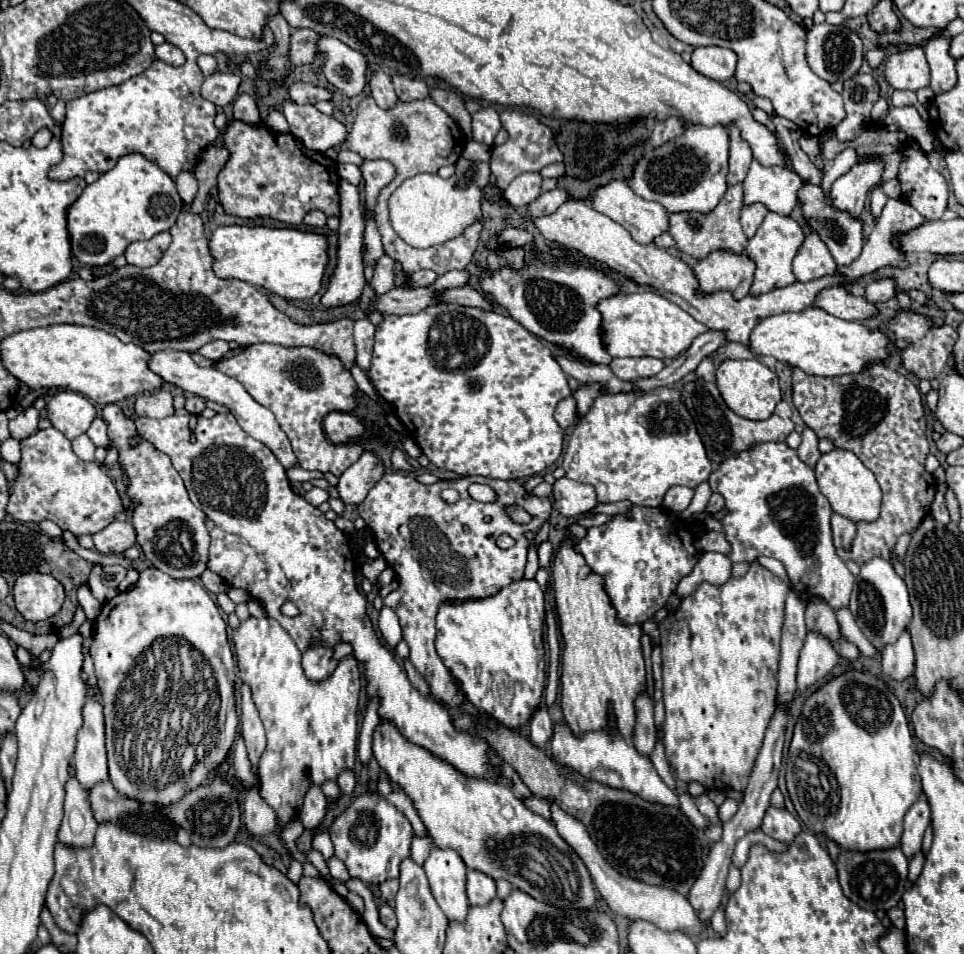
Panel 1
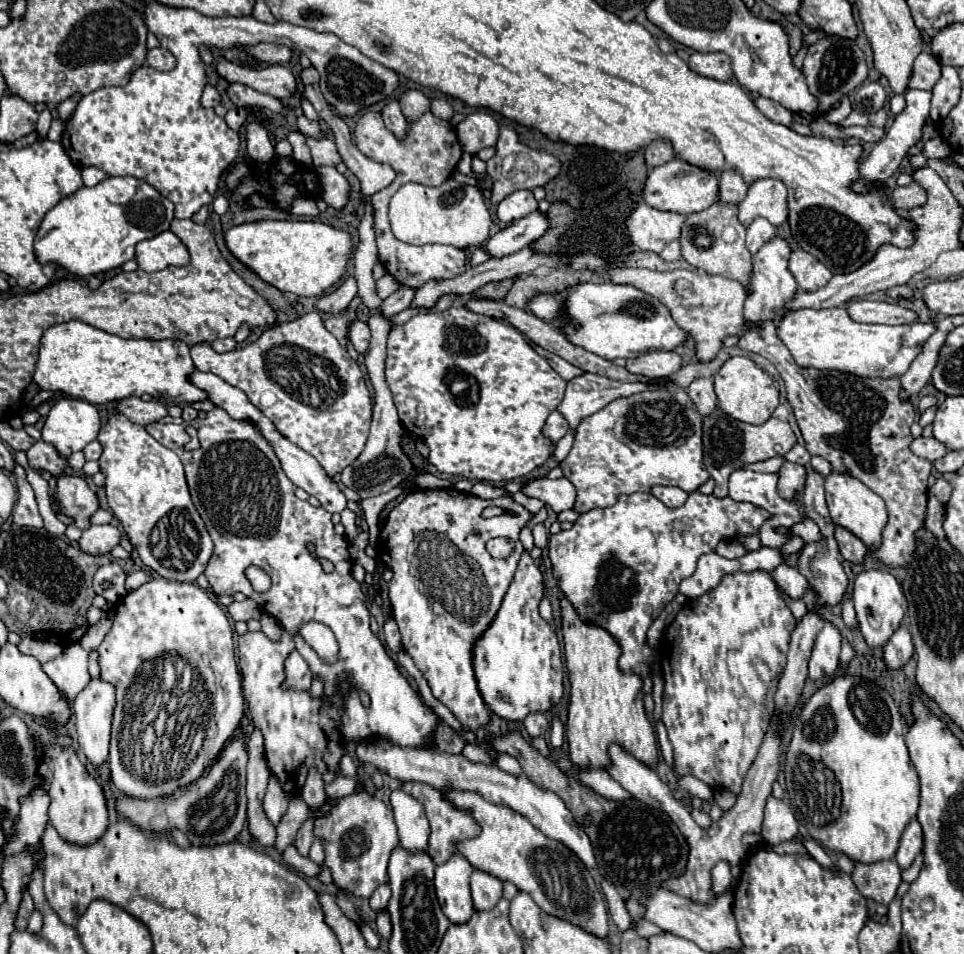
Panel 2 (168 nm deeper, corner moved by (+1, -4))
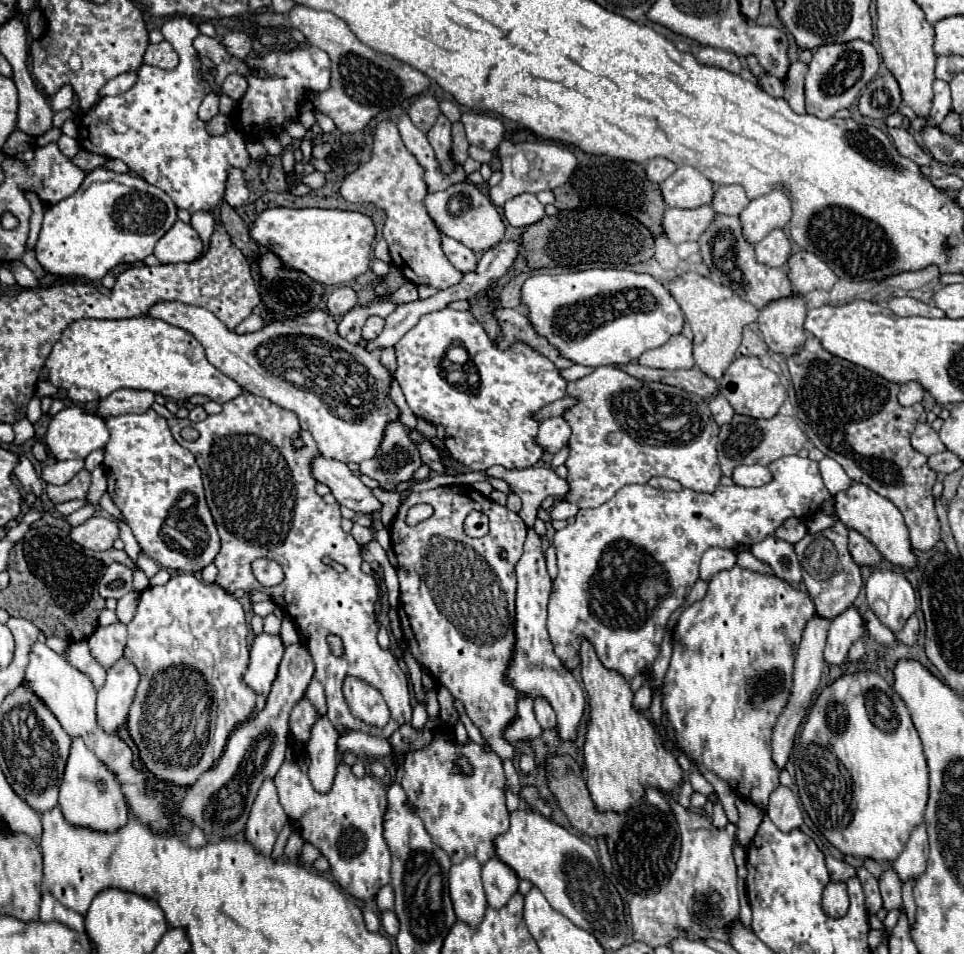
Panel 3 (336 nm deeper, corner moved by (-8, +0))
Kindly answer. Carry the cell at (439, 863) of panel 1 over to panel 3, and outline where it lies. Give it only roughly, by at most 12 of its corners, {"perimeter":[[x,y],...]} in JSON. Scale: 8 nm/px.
{"perimeter":[[480,863],[450,867],[456,917],[478,925],[486,911]]}

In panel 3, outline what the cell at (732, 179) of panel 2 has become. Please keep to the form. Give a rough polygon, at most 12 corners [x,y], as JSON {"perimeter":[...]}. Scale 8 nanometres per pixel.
{"perimeter":[[742,185],[716,187],[712,209],[740,215],[750,199]]}

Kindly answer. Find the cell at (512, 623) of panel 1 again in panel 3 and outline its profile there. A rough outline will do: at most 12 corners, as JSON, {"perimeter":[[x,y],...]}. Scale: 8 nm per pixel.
{"perimeter":[[528,529],[516,565],[518,697],[544,697],[562,739],[576,739],[584,691],[562,665],[546,617],[552,581]]}

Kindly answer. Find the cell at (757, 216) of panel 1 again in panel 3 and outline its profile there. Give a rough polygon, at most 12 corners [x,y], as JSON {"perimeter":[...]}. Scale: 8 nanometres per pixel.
{"perimeter":[[782,229],[756,243],[756,257],[770,267],[784,267],[790,241]]}

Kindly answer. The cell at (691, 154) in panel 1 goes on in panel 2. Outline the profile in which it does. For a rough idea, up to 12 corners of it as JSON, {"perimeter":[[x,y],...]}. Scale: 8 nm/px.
{"perimeter":[[679,159],[649,171],[643,201],[689,215],[717,201],[717,173]]}

